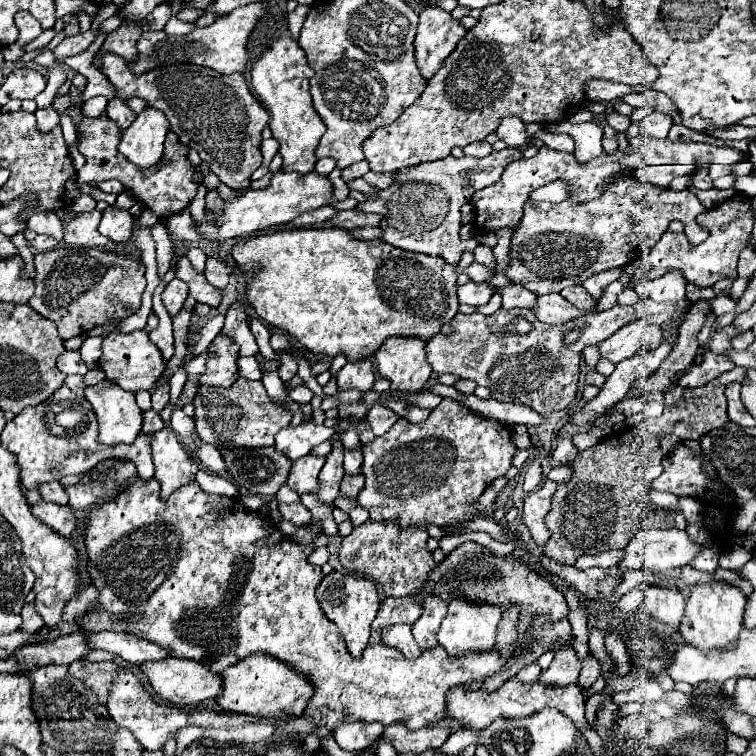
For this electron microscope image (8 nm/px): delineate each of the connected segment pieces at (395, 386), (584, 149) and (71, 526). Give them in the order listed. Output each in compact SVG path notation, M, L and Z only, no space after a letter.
M392 338L386 340L376 352L374 360L378 374L390 380L390 390L394 396L420 394L428 386L432 374L426 362L426 342L416 338Z
M568 120L556 122L550 126L544 126L546 132L556 132L556 134L568 134L576 142L574 156L578 162L588 162L594 156L600 156L602 150L602 128L594 122L584 122L584 124L570 124Z
M38 502L30 506L32 514L42 520L46 526L50 526L60 536L68 536L78 530L78 520L72 514L70 506L60 506L52 502Z

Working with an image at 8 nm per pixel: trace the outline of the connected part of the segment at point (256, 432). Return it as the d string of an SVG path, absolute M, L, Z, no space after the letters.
M238 378L232 388L198 388L192 404L196 408L196 430L200 438L216 448L224 448L224 444L232 444L232 448L272 446L276 432L292 420L290 412L272 406L262 382L246 378Z

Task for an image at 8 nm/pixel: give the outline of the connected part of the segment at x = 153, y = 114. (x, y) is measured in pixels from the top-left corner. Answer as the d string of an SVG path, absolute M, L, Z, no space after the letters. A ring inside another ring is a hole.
M146 108L130 124L128 132L122 134L118 152L126 160L130 160L136 168L146 170L162 158L168 130L170 128L168 128L168 122L164 120L164 114L156 112L154 108Z

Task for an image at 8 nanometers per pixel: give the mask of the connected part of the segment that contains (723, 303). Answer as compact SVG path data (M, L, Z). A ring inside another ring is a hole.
M716 296L710 301L710 306L712 312L716 316L720 316L726 312L734 310L737 306L737 303L728 296Z

